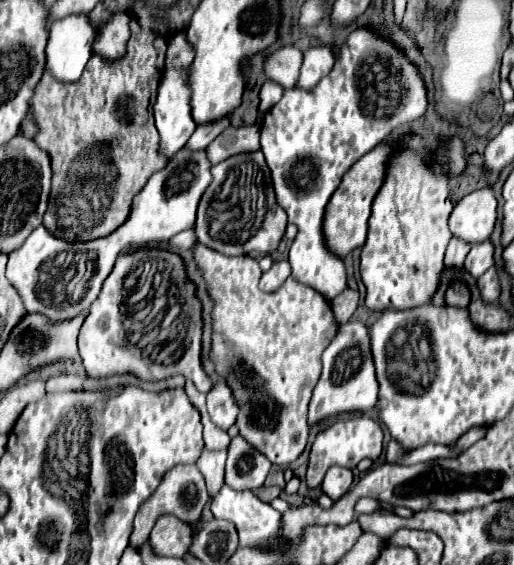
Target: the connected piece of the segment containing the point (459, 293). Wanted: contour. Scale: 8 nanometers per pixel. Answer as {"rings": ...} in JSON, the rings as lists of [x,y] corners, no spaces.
{"rings":[[[456,283],[446,291],[446,303],[448,305],[458,305],[458,307],[466,307],[470,303],[470,293],[466,289],[466,285]]]}

